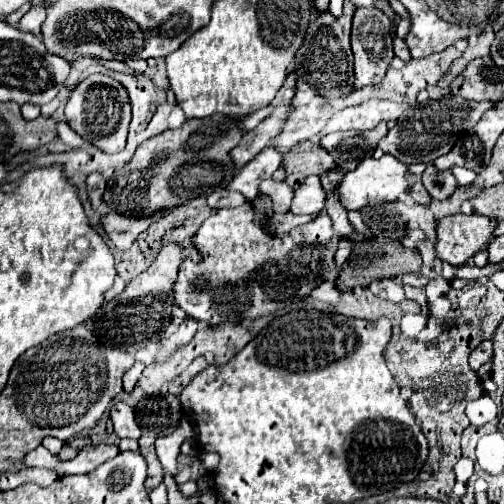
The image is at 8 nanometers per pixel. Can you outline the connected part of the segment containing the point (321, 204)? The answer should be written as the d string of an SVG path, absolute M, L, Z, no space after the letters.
M309 176L293 196L293 214L317 214L325 210L325 192L319 176Z

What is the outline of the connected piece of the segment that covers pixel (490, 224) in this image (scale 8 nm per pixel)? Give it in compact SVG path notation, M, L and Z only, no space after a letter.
M455 214L437 226L437 256L451 266L461 266L487 248L497 220L479 214Z

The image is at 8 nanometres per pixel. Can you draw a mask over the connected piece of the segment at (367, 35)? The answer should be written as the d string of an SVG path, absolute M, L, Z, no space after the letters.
M357 8L353 14L351 48L355 56L355 88L379 84L393 60L393 40L389 36L389 18L377 8Z

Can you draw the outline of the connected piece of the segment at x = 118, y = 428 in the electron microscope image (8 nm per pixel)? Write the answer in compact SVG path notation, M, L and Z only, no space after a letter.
M119 402L111 408L111 420L113 420L113 426L115 426L115 434L119 438L135 438L139 440L141 436L141 430L135 422L135 412L131 406L127 406L125 402Z

